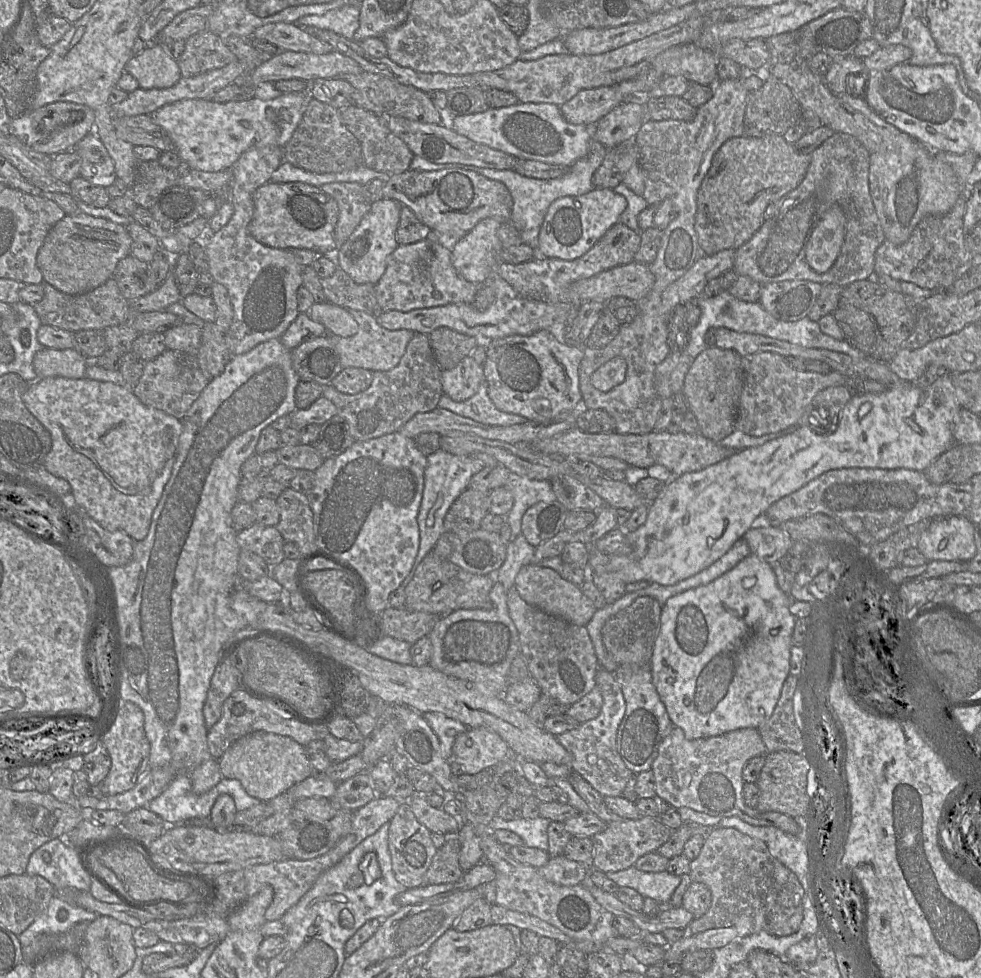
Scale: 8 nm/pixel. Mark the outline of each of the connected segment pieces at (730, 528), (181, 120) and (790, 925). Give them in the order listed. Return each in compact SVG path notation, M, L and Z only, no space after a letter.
M952 373L939 377L931 385L887 388L874 394L853 394L843 407L838 427L831 434L819 434L809 426L770 440L757 447L739 450L703 470L673 477L652 503L646 521L633 532L626 532L632 551L626 555L608 555L607 571L625 584L647 581L669 586L709 567L761 519L776 501L787 496L821 474L842 468L910 469L924 472L941 454L955 444L953 425L962 409L956 398Z
M285 93L273 100L253 98L226 103L191 99L163 106L149 116L171 138L175 152L188 169L220 172L230 170L250 148L283 148L292 138L311 99L311 94L303 93Z
M714 828L706 837L697 858L690 862L692 882L705 884L711 892L711 904L707 912L695 918L683 929L683 936L665 947L664 962L678 962L682 954L699 949L721 948L734 939L757 932L773 936L789 936L799 929L803 919L804 890L797 876L775 859L766 844L733 828Z

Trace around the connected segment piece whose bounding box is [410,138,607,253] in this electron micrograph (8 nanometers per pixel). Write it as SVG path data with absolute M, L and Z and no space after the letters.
M592 138L589 143L587 154L570 166L565 175L552 179L538 179L523 176L514 169L491 169L472 165L469 167L469 165L459 163L434 164L416 155L414 155L415 159L413 158L411 161L410 169L418 171L436 171L448 168L461 168L475 171L489 179L502 182L508 188L513 199L510 222L518 230L521 241L529 245L537 253L539 232L549 206L558 198L579 196L594 189L592 178L597 168L601 165L606 151L607 147Z

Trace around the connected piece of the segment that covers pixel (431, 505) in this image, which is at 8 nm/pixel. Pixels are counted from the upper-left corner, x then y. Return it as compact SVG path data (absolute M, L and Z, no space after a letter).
M438 449L427 457L427 465L424 471L424 489L417 515L420 536L419 549L413 566L402 585L409 584L420 562L433 550L439 537L444 532L444 519L450 506L468 487L471 477L482 470L483 467L483 463L472 456L453 455L442 449Z

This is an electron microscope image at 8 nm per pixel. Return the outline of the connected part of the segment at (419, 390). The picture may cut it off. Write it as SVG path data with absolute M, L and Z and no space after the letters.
M415 333L408 342L398 365L387 371L374 371L371 385L357 394L338 391L333 385L323 387L322 396L330 400L348 424L355 441L377 438L398 431L417 413L425 413L438 407L444 394L439 367L426 334Z

